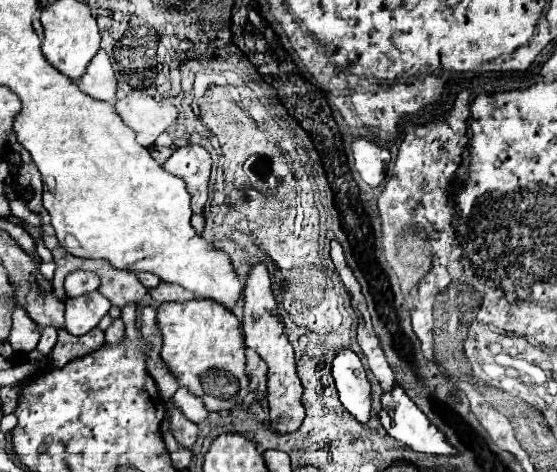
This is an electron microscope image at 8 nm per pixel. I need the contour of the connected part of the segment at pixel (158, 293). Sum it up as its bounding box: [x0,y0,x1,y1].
[150,282,194,304]

